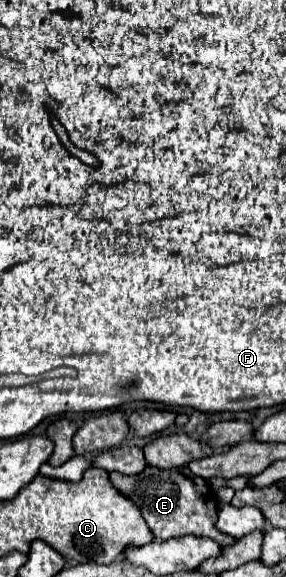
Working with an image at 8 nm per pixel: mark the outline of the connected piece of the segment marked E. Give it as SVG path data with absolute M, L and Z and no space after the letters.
M146 466L146 470L136 476L112 472L110 480L124 496L134 500L134 504L142 510L142 516L148 522L150 530L160 540L170 540L170 538L192 534L192 536L208 536L216 540L220 546L230 546L236 542L236 538L226 536L220 530L216 530L214 526L216 524L216 496L210 484L206 480L198 480L196 476L192 476L188 468L186 470L184 468L162 470L162 468Z

